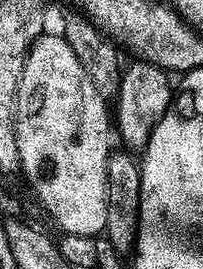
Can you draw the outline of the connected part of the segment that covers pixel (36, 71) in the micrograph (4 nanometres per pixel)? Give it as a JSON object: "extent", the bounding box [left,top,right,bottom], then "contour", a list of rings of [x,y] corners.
{"extent":[16,32,112,239],"contour":[[[43,32],[30,45],[24,72],[20,76],[16,108],[16,148],[21,173],[26,173],[39,204],[46,209],[47,216],[59,226],[62,234],[93,239],[105,231],[108,220],[106,168],[112,152],[110,134],[112,138],[112,110],[107,99],[103,98],[96,84],[92,84],[88,72],[84,72],[84,64],[80,64],[68,40],[58,32]]]}

